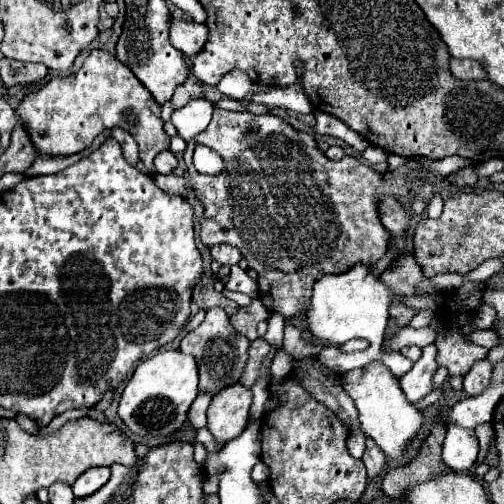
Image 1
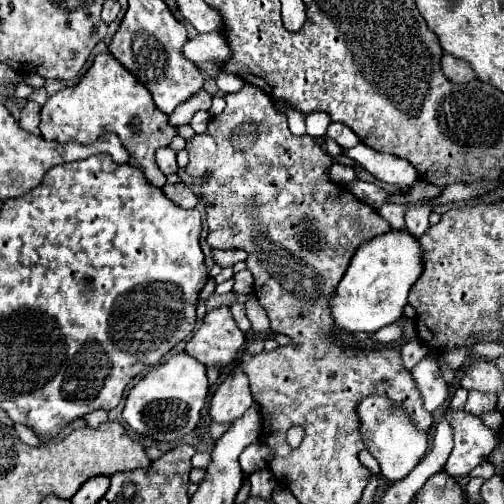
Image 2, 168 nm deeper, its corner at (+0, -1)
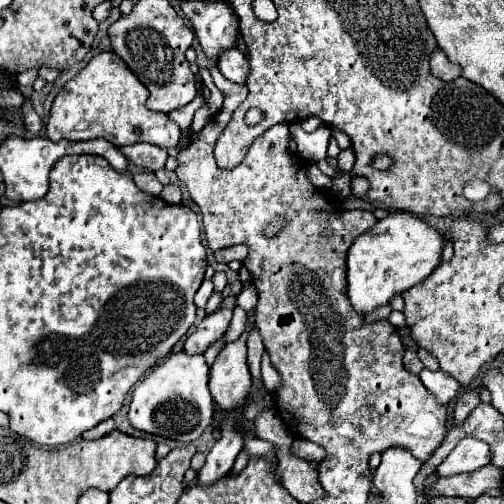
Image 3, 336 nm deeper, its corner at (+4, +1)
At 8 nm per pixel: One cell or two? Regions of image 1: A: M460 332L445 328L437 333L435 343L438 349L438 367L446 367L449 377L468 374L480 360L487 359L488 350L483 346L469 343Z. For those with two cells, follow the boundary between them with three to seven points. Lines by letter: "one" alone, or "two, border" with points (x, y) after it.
A: one

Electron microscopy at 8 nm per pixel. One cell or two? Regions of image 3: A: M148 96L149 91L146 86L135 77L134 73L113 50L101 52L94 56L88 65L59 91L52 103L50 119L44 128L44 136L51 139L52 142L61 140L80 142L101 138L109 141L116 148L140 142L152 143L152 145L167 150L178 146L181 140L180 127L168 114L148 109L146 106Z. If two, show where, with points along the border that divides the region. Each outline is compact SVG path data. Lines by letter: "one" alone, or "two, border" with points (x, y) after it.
A: one

